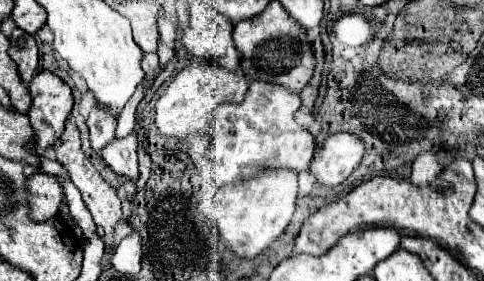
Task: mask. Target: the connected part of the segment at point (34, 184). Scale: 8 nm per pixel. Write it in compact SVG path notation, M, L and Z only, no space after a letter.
M36 171L28 177L26 187L30 191L30 209L34 221L46 221L58 215L58 209L64 201L64 189L58 177Z

